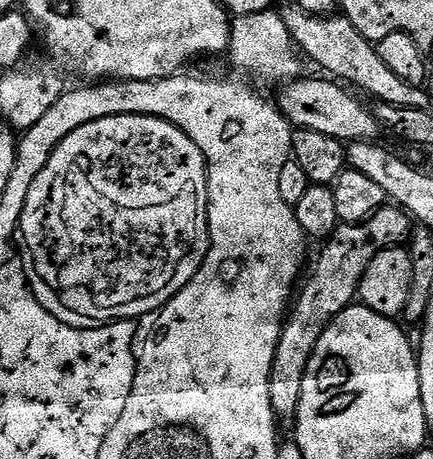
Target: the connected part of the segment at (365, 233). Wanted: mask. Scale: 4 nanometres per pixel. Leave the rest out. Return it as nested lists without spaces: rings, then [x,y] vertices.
[[[384,206],[375,211],[364,224],[340,224],[320,247],[324,248],[319,252],[319,261],[307,285],[298,289],[290,305],[289,315],[277,342],[273,370],[269,374],[269,402],[273,406],[275,423],[280,429],[294,429],[301,406],[301,386],[305,386],[305,370],[309,370],[309,358],[313,358],[313,350],[317,350],[321,334],[325,334],[336,316],[352,307],[369,262],[373,262],[381,250],[406,245],[412,235],[412,217],[398,206]]]

